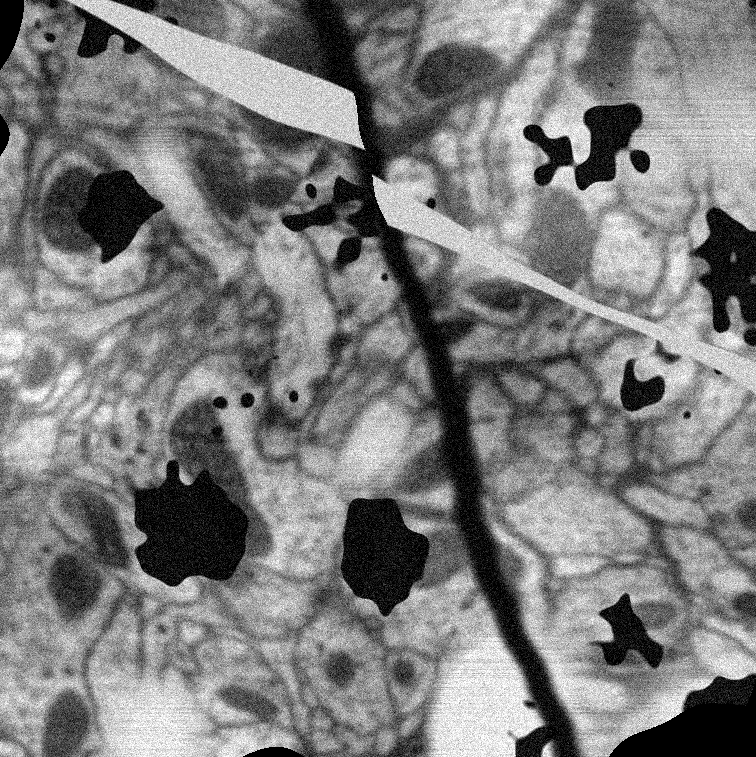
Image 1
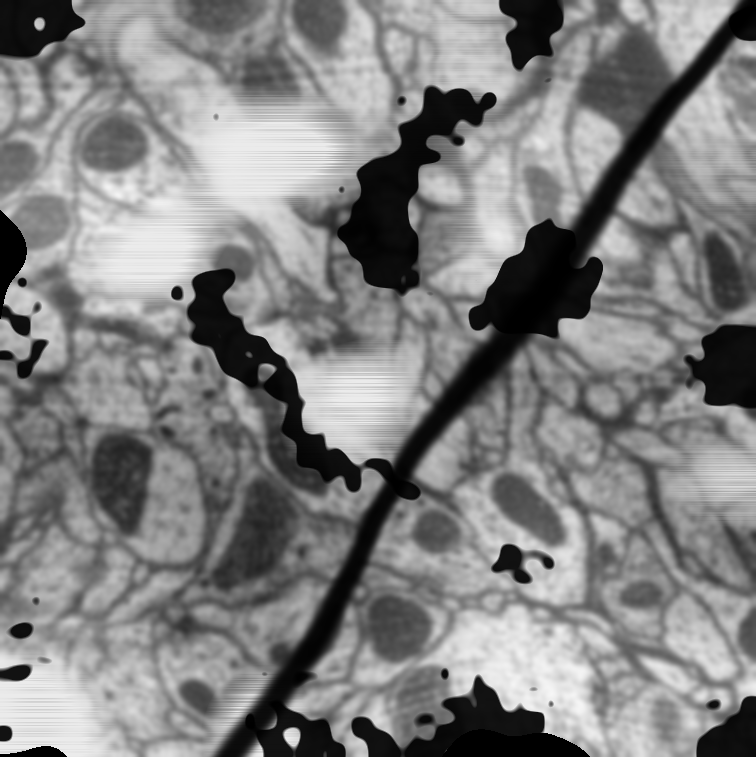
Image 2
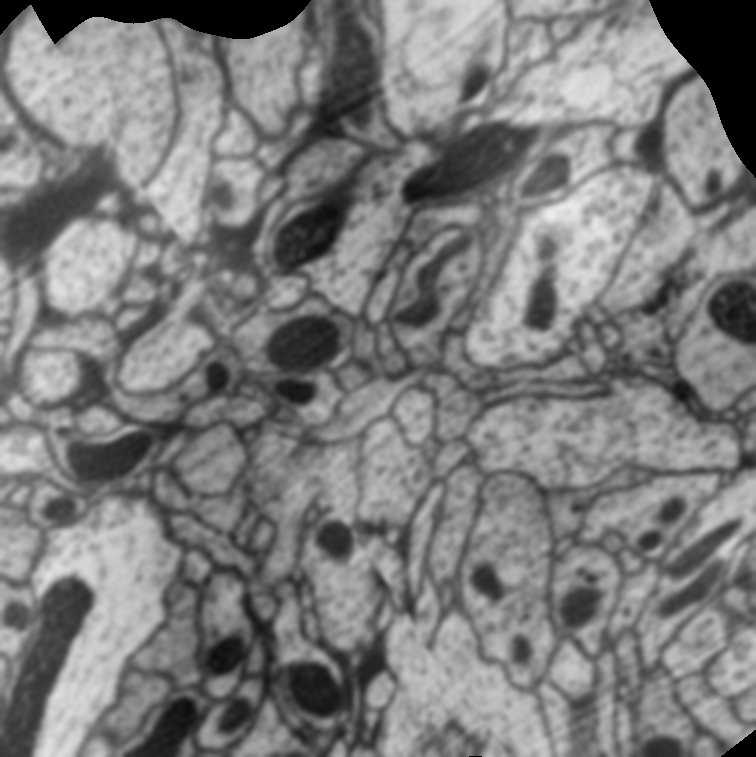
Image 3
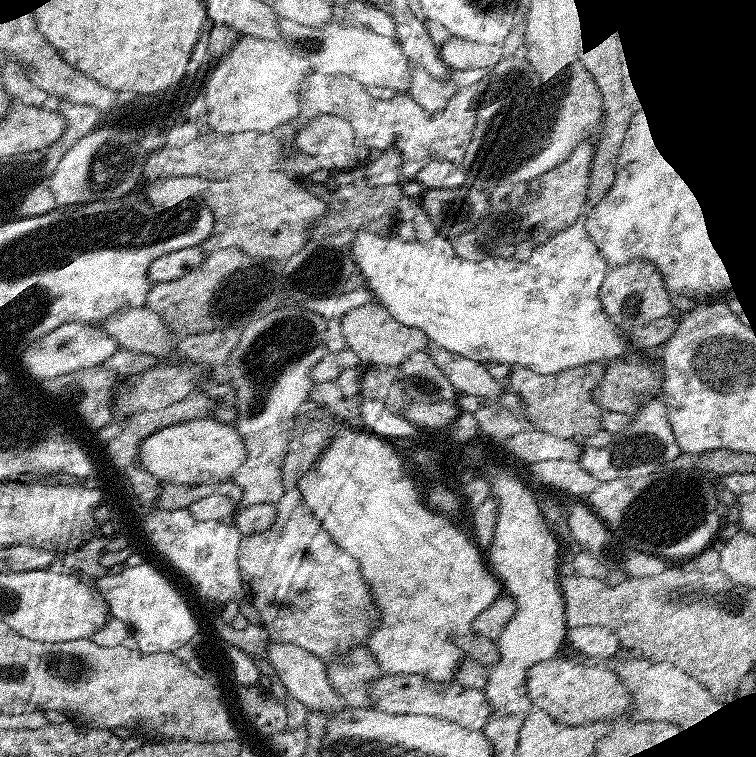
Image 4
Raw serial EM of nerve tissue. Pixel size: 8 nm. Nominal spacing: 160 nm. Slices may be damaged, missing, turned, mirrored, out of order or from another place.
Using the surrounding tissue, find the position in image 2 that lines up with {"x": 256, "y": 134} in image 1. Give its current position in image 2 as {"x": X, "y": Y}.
{"x": 308, "y": 67}

